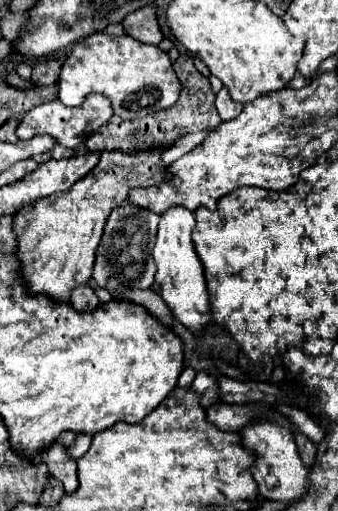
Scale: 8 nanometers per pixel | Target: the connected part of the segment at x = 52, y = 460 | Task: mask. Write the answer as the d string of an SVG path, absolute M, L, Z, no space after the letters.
M55 443L41 453L41 461L49 467L49 477L59 479L65 485L65 493L75 493L77 481L77 463L65 455L65 447Z

